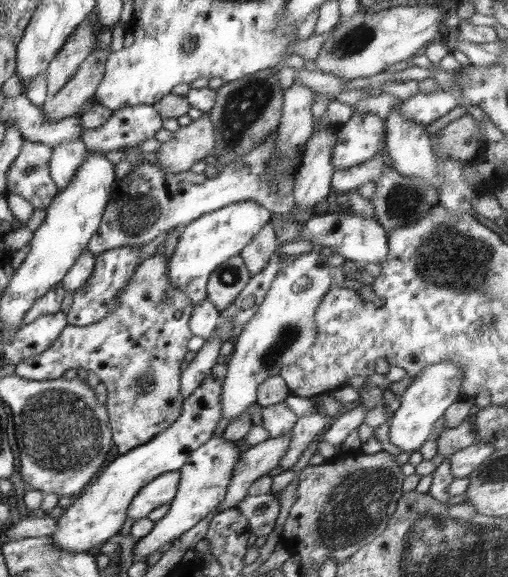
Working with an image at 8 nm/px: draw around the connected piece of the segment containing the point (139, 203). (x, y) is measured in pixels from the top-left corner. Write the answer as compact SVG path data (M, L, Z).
M276 138L260 141L250 153L224 165L216 177L198 175L192 171L164 173L156 163L146 162L128 173L124 179L115 181L110 201L103 212L100 227L92 235L87 250L95 256L120 247L142 247L161 233L181 229L201 215L218 211L221 207L244 201L255 201L273 214L297 219L297 203L293 196L294 180L282 180L278 185L266 185L262 179L264 170L270 166L276 152Z

